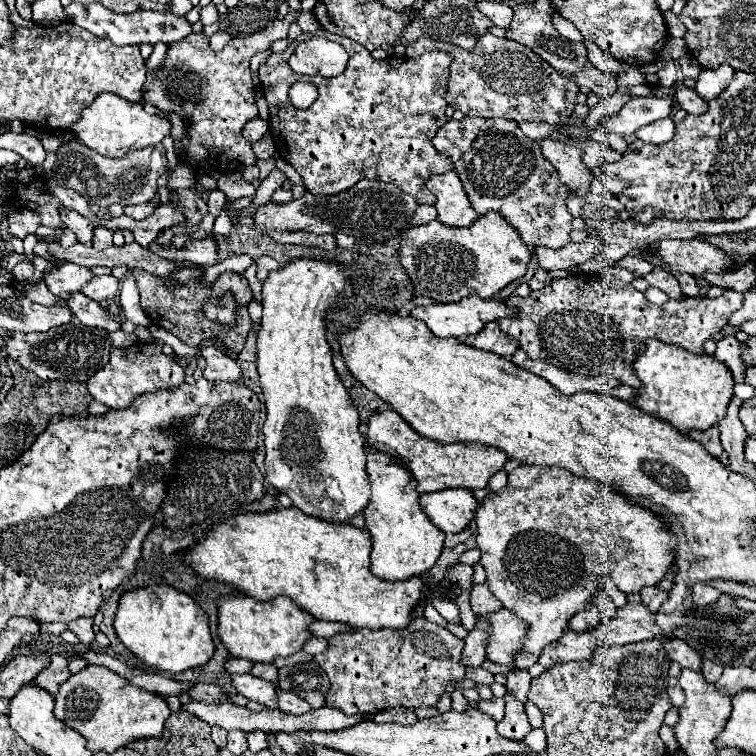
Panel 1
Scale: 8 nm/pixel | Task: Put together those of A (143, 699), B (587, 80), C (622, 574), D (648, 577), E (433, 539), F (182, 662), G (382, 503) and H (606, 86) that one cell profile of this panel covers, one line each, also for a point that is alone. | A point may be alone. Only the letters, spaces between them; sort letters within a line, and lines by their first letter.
A
B H
C D
E G
F

